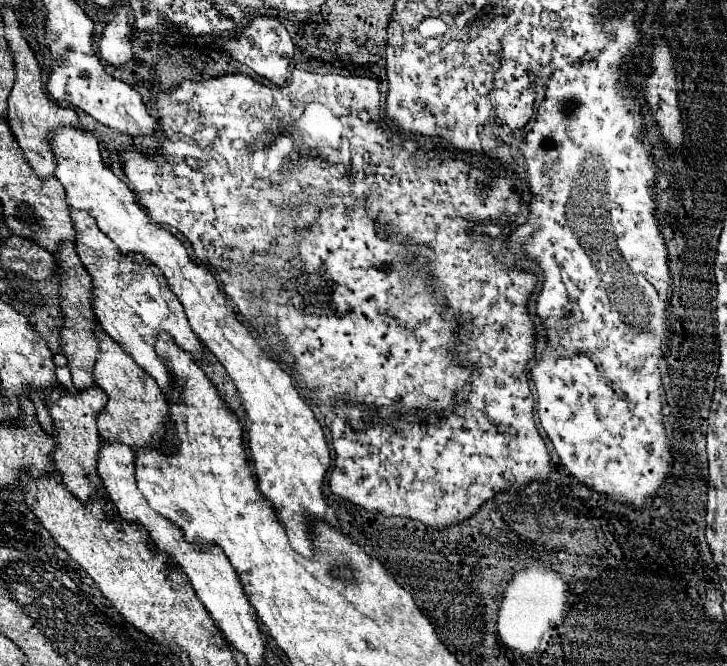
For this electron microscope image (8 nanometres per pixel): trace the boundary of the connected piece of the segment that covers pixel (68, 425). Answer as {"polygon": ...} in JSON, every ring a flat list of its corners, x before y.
{"polygon":[[89,386,81,390,77,396,65,392,57,402,47,404,49,416,53,420,53,434,55,440,53,448,53,460,55,470,61,474,63,484,81,500,89,500,89,496,95,490,101,490,105,494,105,488,101,484,101,478,97,476,97,448,99,448,99,434,97,434,97,416,101,412,101,406,107,404,107,396,99,386]]}

